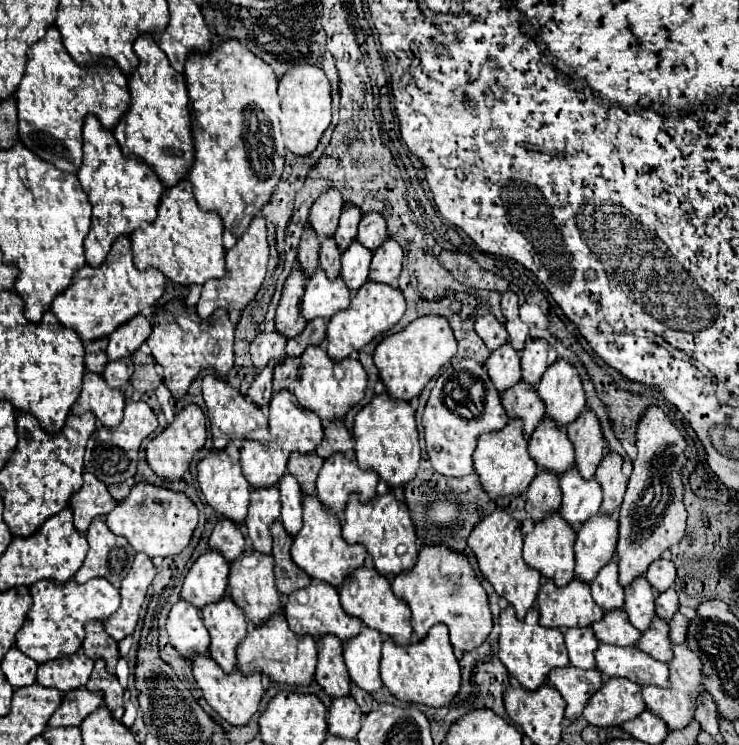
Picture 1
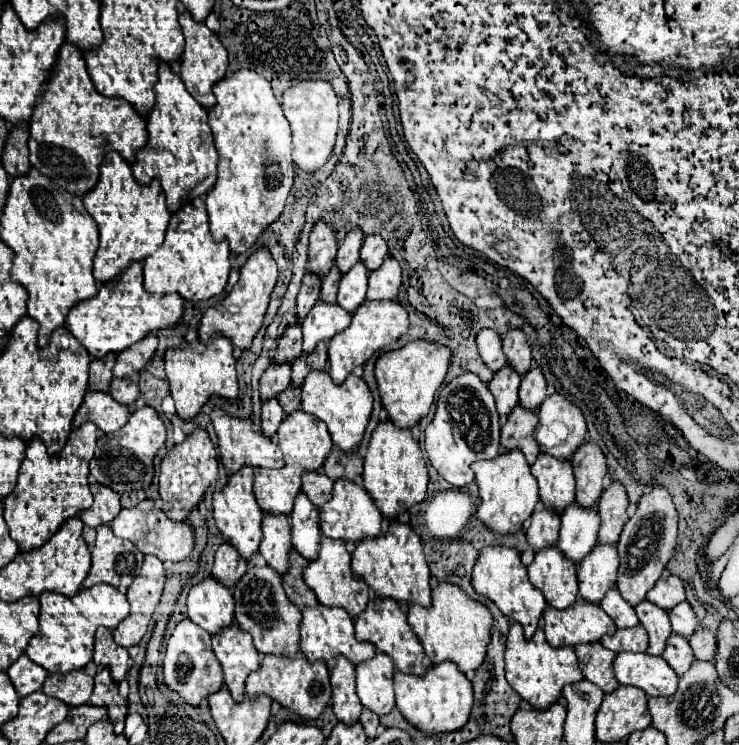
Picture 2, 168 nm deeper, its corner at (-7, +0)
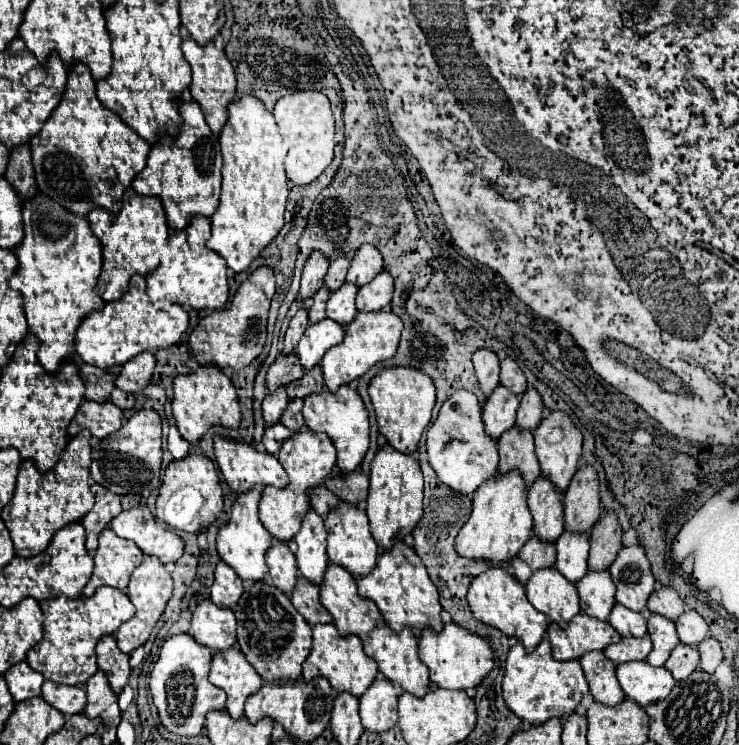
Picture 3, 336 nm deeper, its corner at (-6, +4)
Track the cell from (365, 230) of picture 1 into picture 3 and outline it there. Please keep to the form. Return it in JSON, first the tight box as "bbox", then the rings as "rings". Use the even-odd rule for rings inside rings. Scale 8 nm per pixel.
{"bbox":[346,244,384,286],"rings":[[[362,244],[352,258],[346,280],[362,286],[362,284],[368,284],[382,270],[384,270],[382,254],[376,250],[376,246],[374,244]]]}

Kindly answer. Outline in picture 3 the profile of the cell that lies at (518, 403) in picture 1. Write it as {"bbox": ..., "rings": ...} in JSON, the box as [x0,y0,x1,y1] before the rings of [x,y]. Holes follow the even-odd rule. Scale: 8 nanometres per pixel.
{"bbox":[498,426,540,484],"rings":[[[512,426],[498,438],[498,450],[500,450],[500,472],[510,472],[512,468],[518,468],[530,484],[540,474],[538,458],[534,452],[534,438],[530,430],[522,430],[518,426]]]}

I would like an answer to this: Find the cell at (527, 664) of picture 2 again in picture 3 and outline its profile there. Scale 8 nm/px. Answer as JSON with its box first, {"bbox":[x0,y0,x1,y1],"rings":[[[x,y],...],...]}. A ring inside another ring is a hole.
{"bbox":[502,638,588,724],"rings":[[[544,638],[534,652],[526,652],[522,642],[516,642],[506,658],[506,670],[502,680],[502,692],[504,700],[508,702],[508,708],[520,716],[522,720],[528,720],[530,724],[542,724],[548,718],[562,718],[576,710],[582,696],[588,694],[588,684],[582,672],[582,666],[578,660],[554,660],[550,654],[550,642]]]}

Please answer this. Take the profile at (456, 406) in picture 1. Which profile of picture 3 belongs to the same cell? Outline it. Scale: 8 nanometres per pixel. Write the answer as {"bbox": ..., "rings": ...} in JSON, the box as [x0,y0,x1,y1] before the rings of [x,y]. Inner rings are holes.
{"bbox":[426,390,498,496],"rings":[[[456,390],[452,396],[448,396],[438,412],[438,418],[428,428],[426,448],[428,462],[438,478],[454,492],[464,496],[472,496],[474,490],[498,468],[498,444],[486,432],[482,422],[482,406],[478,396],[470,390]]]}

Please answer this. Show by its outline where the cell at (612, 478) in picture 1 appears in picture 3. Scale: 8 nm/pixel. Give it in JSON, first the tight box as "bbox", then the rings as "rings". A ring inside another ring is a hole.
{"bbox":[588,510,622,570],"rings":[[[604,510],[600,520],[590,530],[588,566],[592,570],[608,568],[614,562],[620,546],[622,546],[622,526],[618,522],[618,514],[612,510]]]}

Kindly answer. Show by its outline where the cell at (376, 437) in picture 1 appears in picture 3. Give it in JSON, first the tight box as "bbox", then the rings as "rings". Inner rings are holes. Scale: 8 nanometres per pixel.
{"bbox":[366,444,424,550],"rings":[[[382,444],[370,464],[370,488],[366,498],[370,530],[380,550],[388,550],[396,540],[402,540],[422,518],[422,490],[424,480],[418,460],[394,450],[390,444]]]}

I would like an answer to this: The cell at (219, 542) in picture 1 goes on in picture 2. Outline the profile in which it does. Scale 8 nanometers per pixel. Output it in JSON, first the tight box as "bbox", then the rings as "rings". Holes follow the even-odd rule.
{"bbox":[213,542,247,588],"rings":[[[227,542],[221,544],[215,554],[213,578],[217,578],[217,582],[223,582],[227,588],[233,588],[243,578],[245,572],[247,572],[247,562],[239,558],[237,550]]]}

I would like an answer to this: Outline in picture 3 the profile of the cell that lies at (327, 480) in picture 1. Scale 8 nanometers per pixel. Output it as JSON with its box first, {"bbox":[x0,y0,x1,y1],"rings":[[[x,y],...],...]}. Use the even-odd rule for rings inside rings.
{"bbox":[324,502,378,578],"rings":[[[340,502],[334,510],[324,516],[324,526],[328,532],[328,558],[336,564],[342,564],[354,578],[364,576],[372,570],[378,556],[378,544],[370,532],[366,512],[350,502]]]}

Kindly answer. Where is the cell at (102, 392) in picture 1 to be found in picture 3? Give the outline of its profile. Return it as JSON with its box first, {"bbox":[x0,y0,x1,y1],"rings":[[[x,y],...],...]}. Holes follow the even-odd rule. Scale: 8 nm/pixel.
{"bbox":[74,400,124,438],"rings":[[[84,400],[74,420],[80,424],[80,428],[88,428],[92,436],[106,438],[112,436],[122,426],[124,412],[110,400],[106,402]]]}

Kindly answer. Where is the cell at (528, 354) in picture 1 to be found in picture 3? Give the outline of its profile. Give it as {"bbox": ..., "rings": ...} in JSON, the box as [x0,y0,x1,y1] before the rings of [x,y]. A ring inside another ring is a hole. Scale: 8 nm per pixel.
{"bbox":[516,386,542,430],"rings":[[[532,386],[526,388],[526,392],[520,396],[520,408],[518,408],[518,416],[516,416],[516,426],[526,428],[526,430],[534,430],[540,420],[542,420],[542,396],[538,394],[538,390]]]}

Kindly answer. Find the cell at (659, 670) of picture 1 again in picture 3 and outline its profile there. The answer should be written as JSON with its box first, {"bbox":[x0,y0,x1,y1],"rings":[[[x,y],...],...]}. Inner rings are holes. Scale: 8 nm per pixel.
{"bbox":[616,660,676,706],"rings":[[[632,660],[616,666],[616,678],[628,698],[640,706],[664,700],[676,686],[676,680],[664,666],[650,666],[644,660]]]}

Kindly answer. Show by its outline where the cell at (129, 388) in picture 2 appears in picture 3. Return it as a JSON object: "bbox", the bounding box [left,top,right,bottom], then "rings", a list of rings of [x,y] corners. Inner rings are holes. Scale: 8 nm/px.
{"bbox":[110,388,134,410],"rings":[[[114,388],[112,390],[112,396],[110,396],[110,402],[114,402],[122,410],[130,410],[134,406],[134,396],[128,394],[128,392],[122,392],[118,388]]]}

